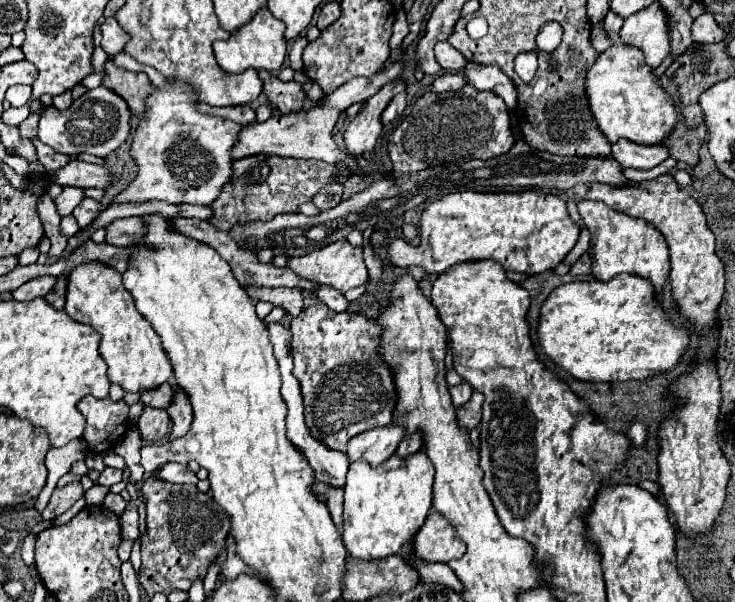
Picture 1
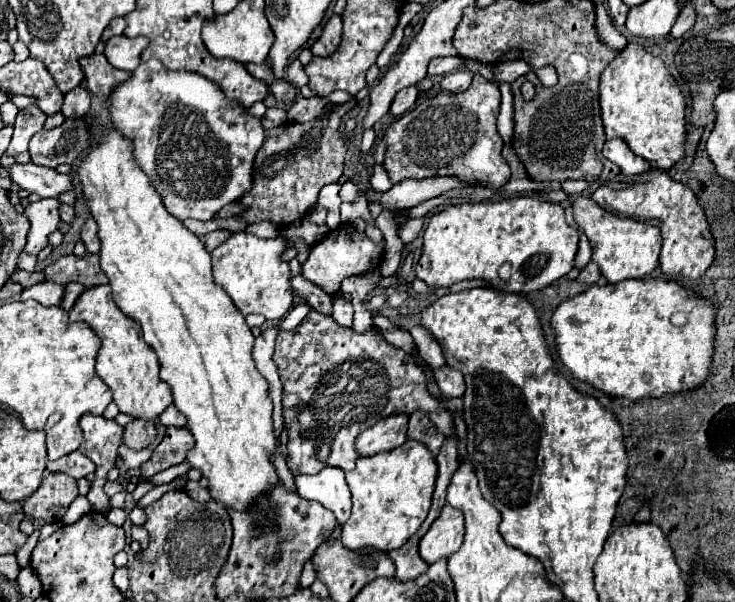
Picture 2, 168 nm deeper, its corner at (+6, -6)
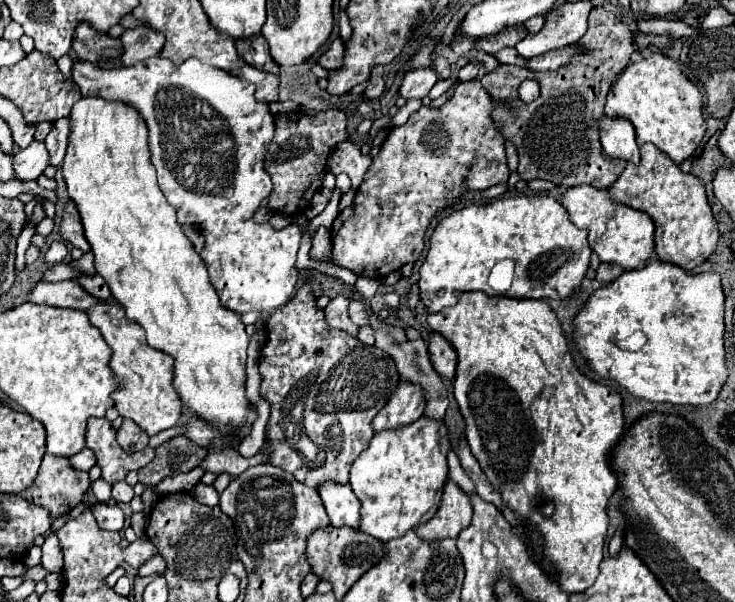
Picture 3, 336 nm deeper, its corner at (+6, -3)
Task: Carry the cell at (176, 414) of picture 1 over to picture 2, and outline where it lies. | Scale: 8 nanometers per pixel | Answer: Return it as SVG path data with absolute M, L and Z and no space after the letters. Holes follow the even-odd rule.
M168 427L162 443L154 449L152 457L146 463L142 463L140 475L144 479L148 479L148 477L172 467L172 465L184 463L186 451L190 451L190 447L194 447L194 437L190 435L188 429Z

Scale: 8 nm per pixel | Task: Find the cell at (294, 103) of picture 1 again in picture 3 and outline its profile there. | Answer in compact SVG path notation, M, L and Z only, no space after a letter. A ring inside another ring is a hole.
M258 36L250 44L238 44L238 52L244 52L244 58L248 64L252 64L258 70L266 70L272 74L278 74L278 64L274 64L272 56L268 54L268 44L262 36Z

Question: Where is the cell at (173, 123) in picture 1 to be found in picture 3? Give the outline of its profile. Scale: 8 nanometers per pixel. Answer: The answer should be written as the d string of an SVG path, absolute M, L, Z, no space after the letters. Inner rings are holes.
M146 58L130 68L118 70L94 68L86 62L74 64L72 80L78 84L82 96L96 96L110 102L124 102L140 112L148 124L148 148L152 164L158 172L158 184L166 200L178 214L178 224L198 224L206 236L206 246L200 252L210 280L220 296L222 306L238 314L252 310L272 312L286 306L292 300L298 270L294 266L296 252L300 246L300 228L286 226L274 230L270 224L256 224L252 220L258 204L272 190L270 176L264 170L264 156L274 134L274 116L266 102L256 102L254 84L238 80L220 68L202 64L200 60L186 60L176 66L166 58Z

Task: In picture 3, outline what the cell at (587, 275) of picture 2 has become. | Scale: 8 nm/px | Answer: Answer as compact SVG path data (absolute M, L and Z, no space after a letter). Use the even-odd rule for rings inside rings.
M600 264L598 266L598 270L596 270L596 280L598 282L612 282L612 280L616 280L620 274L622 274L624 270L620 268L620 266L616 266L616 264Z

